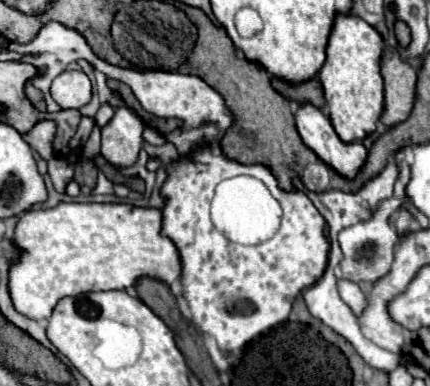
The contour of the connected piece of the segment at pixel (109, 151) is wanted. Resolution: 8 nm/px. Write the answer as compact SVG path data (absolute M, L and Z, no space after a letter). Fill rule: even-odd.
M118 107L112 121L102 129L102 157L116 167L134 165L144 145L142 131L140 117L128 107Z

